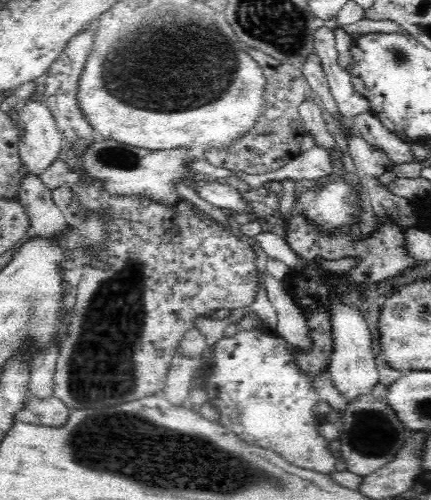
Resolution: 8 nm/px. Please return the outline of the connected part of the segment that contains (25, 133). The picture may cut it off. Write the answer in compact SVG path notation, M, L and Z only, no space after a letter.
M28 100L21 104L18 109L19 122L17 126L21 132L19 156L21 156L21 162L25 164L27 172L40 175L42 171L45 171L46 167L49 167L58 158L61 150L66 148L65 138L61 130L57 128L53 112L49 110L49 107L47 107L47 104L43 100Z

